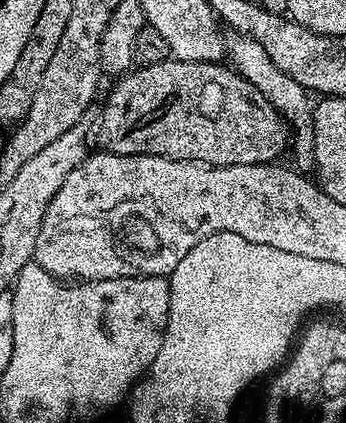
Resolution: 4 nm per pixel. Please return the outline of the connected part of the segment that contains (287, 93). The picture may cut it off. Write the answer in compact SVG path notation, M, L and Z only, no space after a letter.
M233 37L226 46L226 58L230 63L231 69L241 74L250 84L254 84L254 88L258 88L258 92L262 92L262 96L266 96L266 100L271 106L283 116L288 124L290 131L290 155L294 161L295 169L301 172L308 172L315 167L316 157L314 156L314 102L309 91L305 90L302 84L298 84L298 80L294 80L290 76L286 76L274 64L274 60L270 60L270 56L266 56L266 50L260 44L250 40L249 38Z

